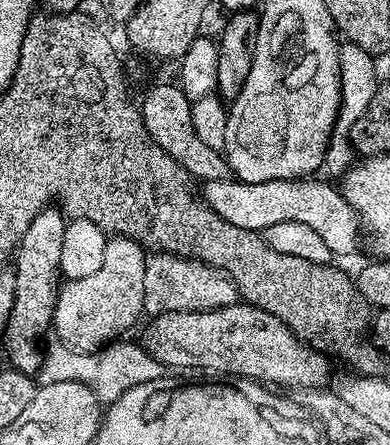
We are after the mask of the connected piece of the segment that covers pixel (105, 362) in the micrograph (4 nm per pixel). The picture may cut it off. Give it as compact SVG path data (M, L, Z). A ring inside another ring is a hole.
M60 342L44 345L39 369L41 384L54 384L55 382L79 382L97 393L102 401L112 401L120 392L135 384L142 384L150 379L149 367L154 367L155 361L143 349L140 343L121 344L125 342L110 342L96 352L76 352L74 348Z

